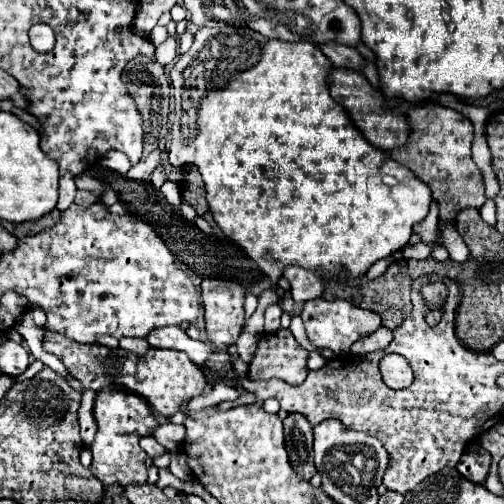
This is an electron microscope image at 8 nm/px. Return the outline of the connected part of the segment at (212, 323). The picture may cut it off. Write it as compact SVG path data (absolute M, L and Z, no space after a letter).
M222 278L202 280L202 304L206 310L206 332L216 350L226 350L244 326L244 286Z

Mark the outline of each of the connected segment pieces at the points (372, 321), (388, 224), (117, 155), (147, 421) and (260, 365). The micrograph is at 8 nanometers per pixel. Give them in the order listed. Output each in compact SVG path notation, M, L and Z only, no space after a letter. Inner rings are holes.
M316 300L314 304L304 304L304 310L300 312L300 316L304 320L304 328L310 342L318 348L328 348L334 354L348 354L350 346L356 340L374 334L382 326L382 318L376 312L358 308L346 300L332 300L332 302Z
M200 28L194 36L192 48L178 58L170 72L170 84L174 86L174 118L170 128L170 146L168 146L168 160L170 164L194 164L198 166L204 184L206 184L206 200L210 204L212 216L220 230L236 242L268 276L280 276L276 272L278 268L284 268L288 264L298 264L306 270L336 270L336 266L346 268L352 276L364 274L376 260L390 256L392 252L404 248L412 236L412 226L418 220L424 220L428 214L428 206L432 200L430 186L422 184L414 176L412 170L398 164L390 158L388 152L374 148L366 138L362 138L362 132L354 128L354 122L350 120L346 108L342 108L332 96L330 96L330 72L332 62L328 56L310 42L278 42L270 40L250 28Z
M118 150L108 152L108 154L100 160L100 164L106 166L106 168L110 168L110 170L116 170L116 172L120 172L120 174L126 174L126 172L132 168L130 158L128 158L124 152L118 152Z
M102 388L96 392L94 400L94 420L96 420L96 438L90 446L92 452L92 474L102 480L102 484L138 484L146 482L148 468L146 458L158 458L166 454L166 448L158 444L150 434L158 428L158 420L152 414L146 400L142 400L138 394L120 390L120 388ZM144 436L144 438L142 438ZM142 438L142 440L140 440ZM140 444L142 448L140 448Z
M280 328L276 334L262 334L258 338L256 354L250 362L248 378L280 378L294 386L302 384L308 374L306 356L306 350L296 342L290 330Z

